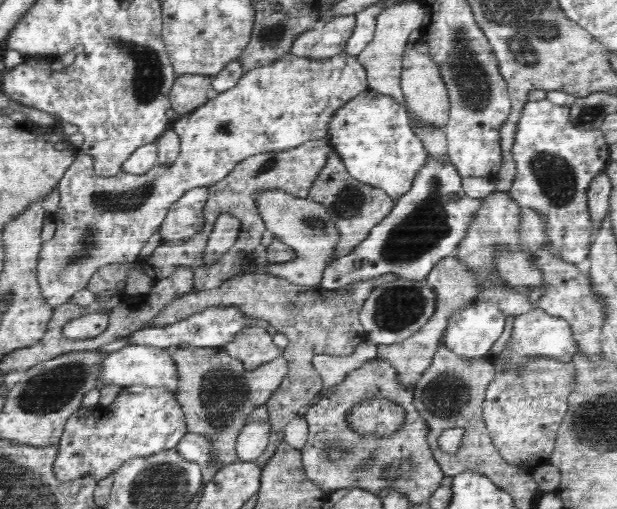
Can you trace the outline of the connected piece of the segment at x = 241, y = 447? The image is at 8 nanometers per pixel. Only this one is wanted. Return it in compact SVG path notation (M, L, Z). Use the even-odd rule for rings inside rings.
M268 421L247 423L237 437L236 453L239 461L254 461L264 453L269 442L271 425Z

